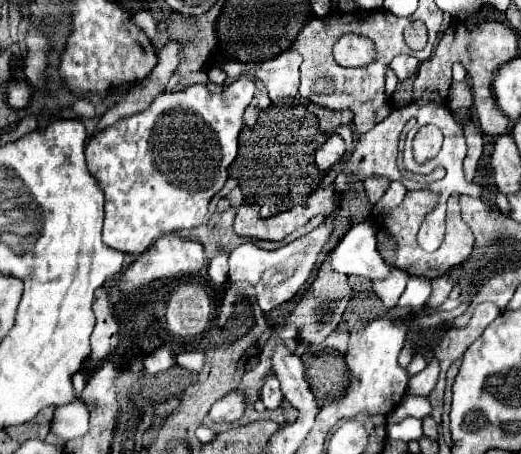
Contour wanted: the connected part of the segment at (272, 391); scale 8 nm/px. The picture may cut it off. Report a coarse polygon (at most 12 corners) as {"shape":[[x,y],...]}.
{"shape":[[266,379],[260,395],[266,409],[278,409],[282,403],[276,379]]}

